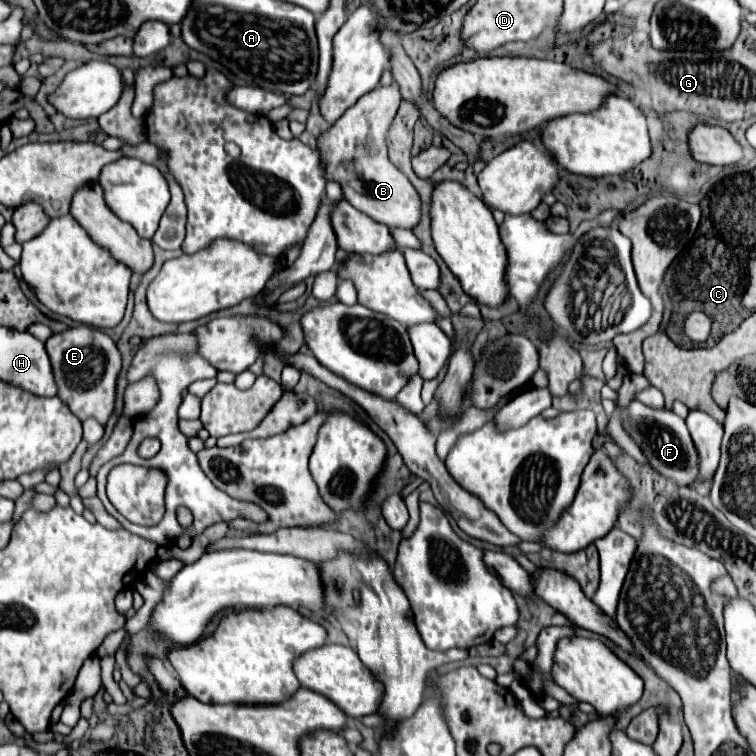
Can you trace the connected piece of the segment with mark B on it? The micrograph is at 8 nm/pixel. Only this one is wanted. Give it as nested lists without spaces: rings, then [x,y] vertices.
[[[392,84],[388,88],[378,86],[376,90],[372,90],[370,94],[362,96],[350,110],[346,110],[326,132],[322,132],[316,138],[318,144],[318,152],[322,154],[322,168],[326,170],[326,180],[328,182],[338,182],[342,188],[344,198],[360,212],[368,214],[372,220],[382,222],[390,228],[412,228],[418,224],[420,220],[420,200],[418,200],[418,192],[414,190],[414,186],[408,182],[408,178],[394,168],[394,164],[390,164],[388,160],[388,150],[386,150],[386,134],[388,128],[398,112],[400,106],[400,90],[398,84]]]

